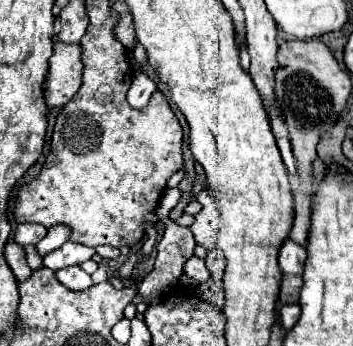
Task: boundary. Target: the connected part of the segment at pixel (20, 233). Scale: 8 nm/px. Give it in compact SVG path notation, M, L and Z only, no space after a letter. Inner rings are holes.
M24 222L24 224L18 224L16 228L16 242L20 246L26 246L26 244L38 244L42 238L46 236L46 228L42 224L34 224L34 222Z

